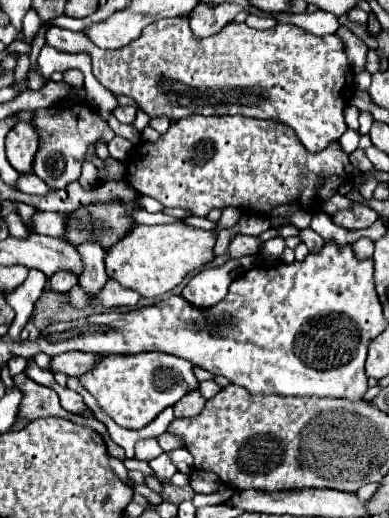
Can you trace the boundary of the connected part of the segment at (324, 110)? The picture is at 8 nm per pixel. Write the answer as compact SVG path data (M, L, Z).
M178 16L178 18L166 18L166 20L152 22L150 26L146 26L146 30L142 32L142 36L138 40L130 42L130 46L126 46L122 50L98 50L98 46L90 46L90 42L86 42L86 36L82 32L72 32L72 30L66 30L66 28L60 28L60 26L52 26L46 32L46 44L50 44L56 50L62 50L62 52L88 52L92 56L92 74L96 76L96 80L104 88L114 92L114 94L122 94L122 96L134 98L140 104L140 108L152 118L154 116L170 116L170 120L180 120L180 118L194 116L194 114L202 114L202 116L242 114L242 116L252 116L252 118L262 118L262 120L276 120L276 122L282 122L282 124L290 126L296 132L296 136L300 138L300 142L304 144L304 148L308 152L312 152L312 154L324 150L330 142L336 142L348 128L346 122L344 122L342 112L348 106L352 90L354 90L354 74L352 74L348 58L346 58L344 42L336 34L332 34L332 36L314 36L314 34L308 34L306 30L302 30L298 26L292 26L292 24L276 24L270 30L254 30L254 28L250 28L250 26L246 26L242 22L242 24L228 24L218 34L198 40L198 38L192 36L192 30L188 26L188 18L180 18Z

